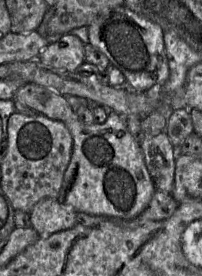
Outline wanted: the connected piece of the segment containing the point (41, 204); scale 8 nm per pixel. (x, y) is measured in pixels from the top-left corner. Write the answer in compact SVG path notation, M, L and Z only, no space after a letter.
M44 198L37 202L29 213L30 222L40 237L71 229L77 223L76 211L65 207L55 198Z

